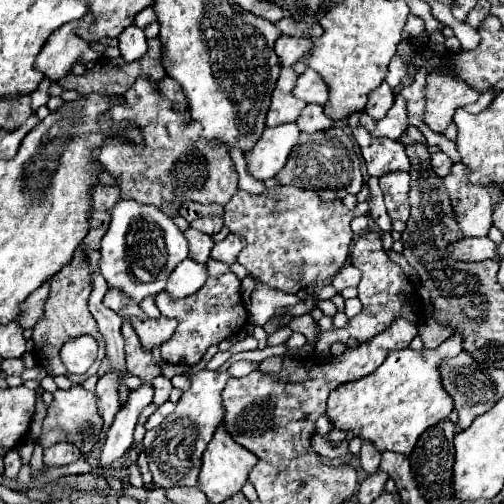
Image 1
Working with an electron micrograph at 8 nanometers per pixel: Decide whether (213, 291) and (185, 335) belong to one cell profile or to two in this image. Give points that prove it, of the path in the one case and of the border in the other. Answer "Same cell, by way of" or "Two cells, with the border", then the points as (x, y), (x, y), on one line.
Same cell, by way of (200, 306)

